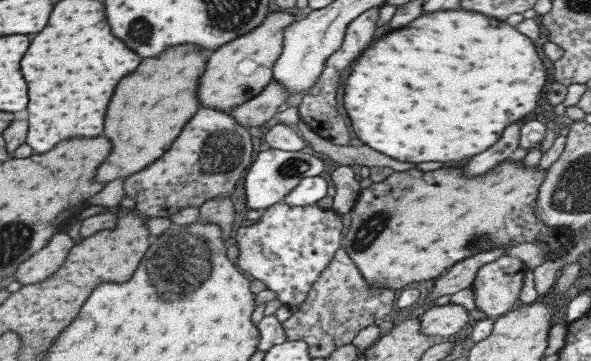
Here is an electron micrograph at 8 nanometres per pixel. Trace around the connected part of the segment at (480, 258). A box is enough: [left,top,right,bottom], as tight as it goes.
[427,246,509,300]

